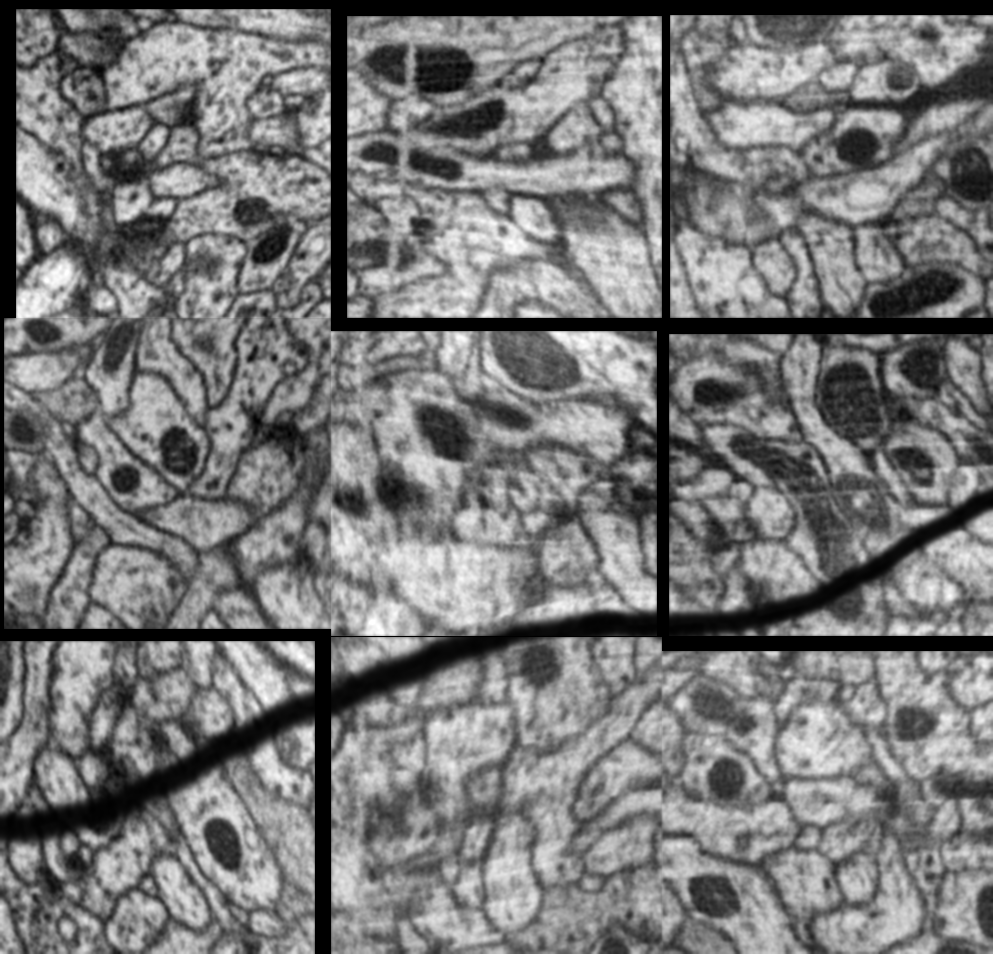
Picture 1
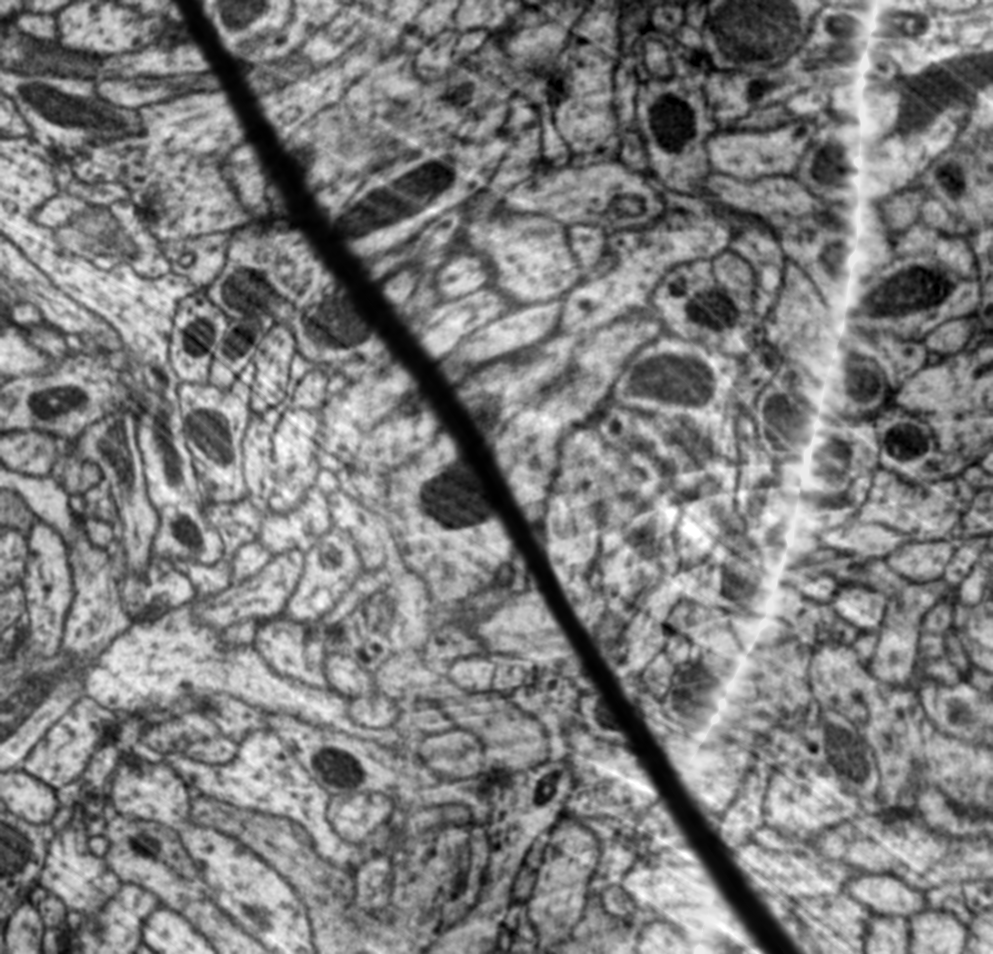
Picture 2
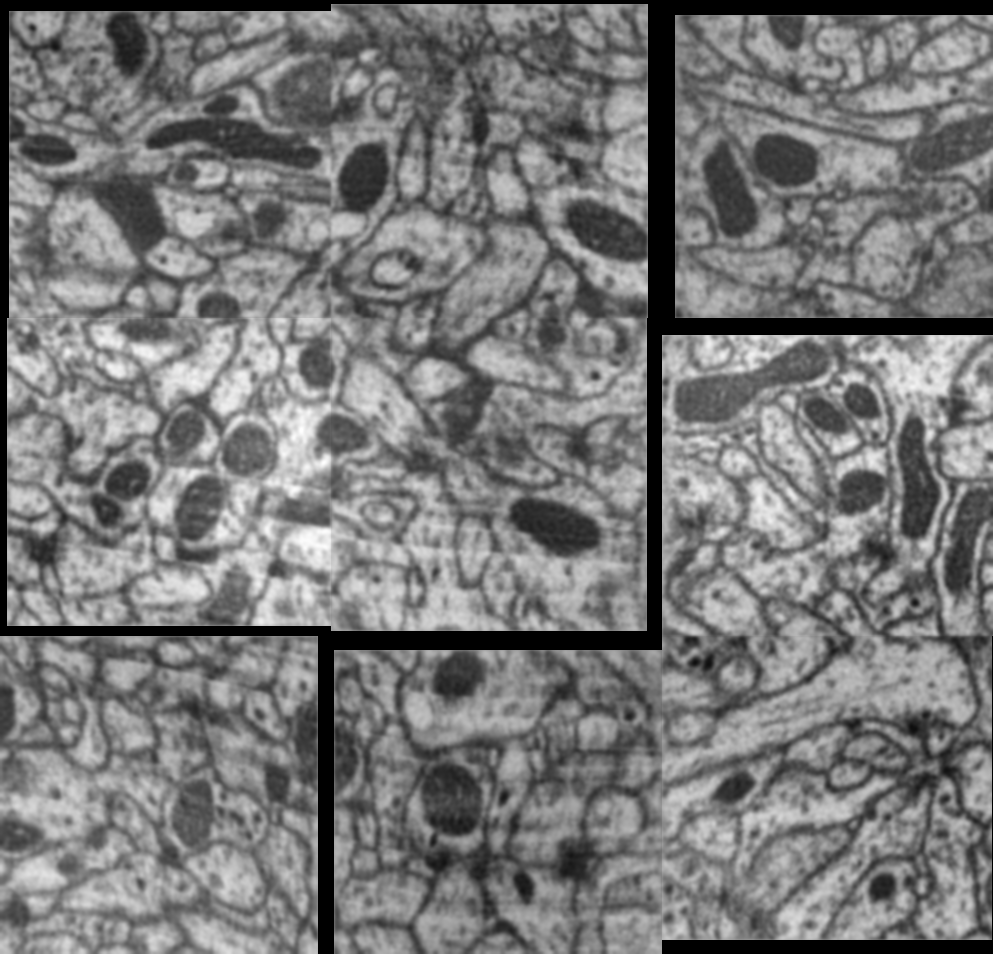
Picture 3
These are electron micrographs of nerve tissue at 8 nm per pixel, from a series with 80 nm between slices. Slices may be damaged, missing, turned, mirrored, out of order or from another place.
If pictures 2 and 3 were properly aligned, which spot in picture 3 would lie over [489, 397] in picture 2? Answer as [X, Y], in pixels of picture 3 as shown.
[479, 432]

